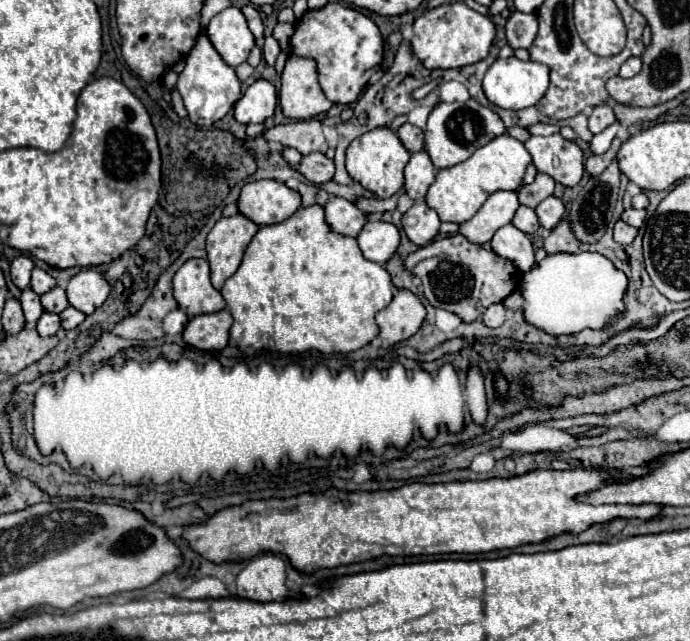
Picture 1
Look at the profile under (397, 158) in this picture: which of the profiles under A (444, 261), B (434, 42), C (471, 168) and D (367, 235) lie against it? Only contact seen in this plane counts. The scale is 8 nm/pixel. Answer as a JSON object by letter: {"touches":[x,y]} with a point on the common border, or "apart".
{"A":"apart","B":"apart","C":"apart","D":"apart"}

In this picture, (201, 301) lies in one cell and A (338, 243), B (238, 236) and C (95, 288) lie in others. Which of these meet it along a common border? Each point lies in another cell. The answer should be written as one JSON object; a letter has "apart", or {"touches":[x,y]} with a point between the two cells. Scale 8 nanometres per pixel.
{"A":{"touches":[223,299]},"B":{"touches":[209,276]},"C":"apart"}

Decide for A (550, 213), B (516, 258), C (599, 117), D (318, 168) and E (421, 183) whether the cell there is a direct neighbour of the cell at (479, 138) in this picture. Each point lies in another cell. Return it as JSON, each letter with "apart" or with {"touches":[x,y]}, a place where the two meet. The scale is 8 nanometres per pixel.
{"A":"apart","B":"apart","C":"apart","D":"apart","E":{"touches":[430,158]}}

